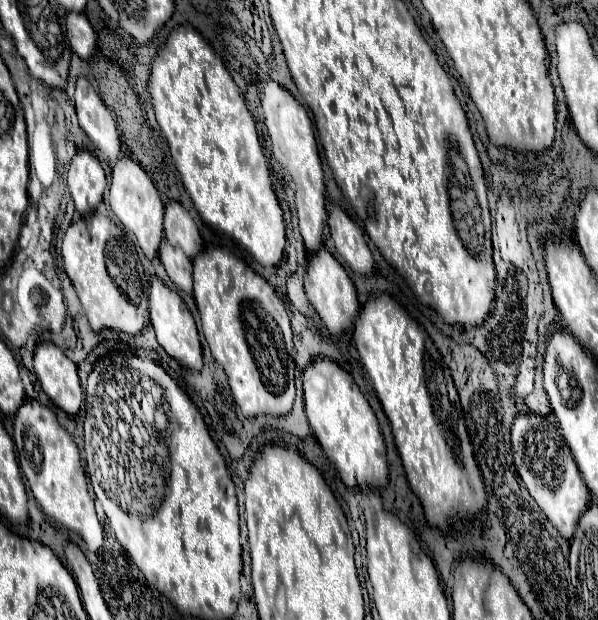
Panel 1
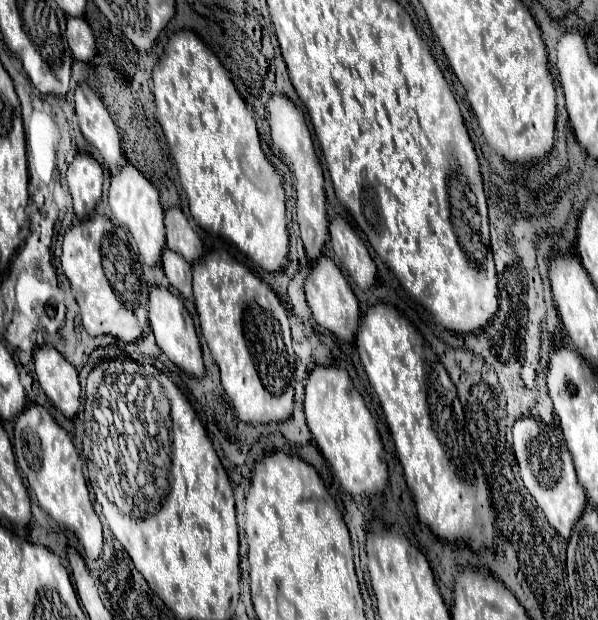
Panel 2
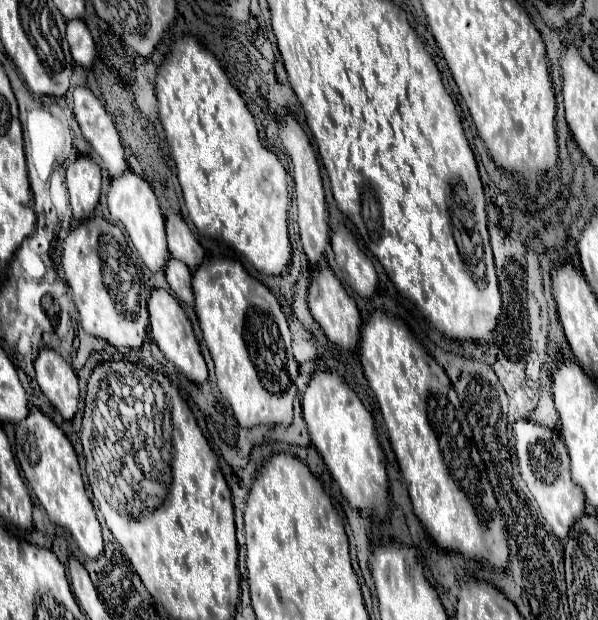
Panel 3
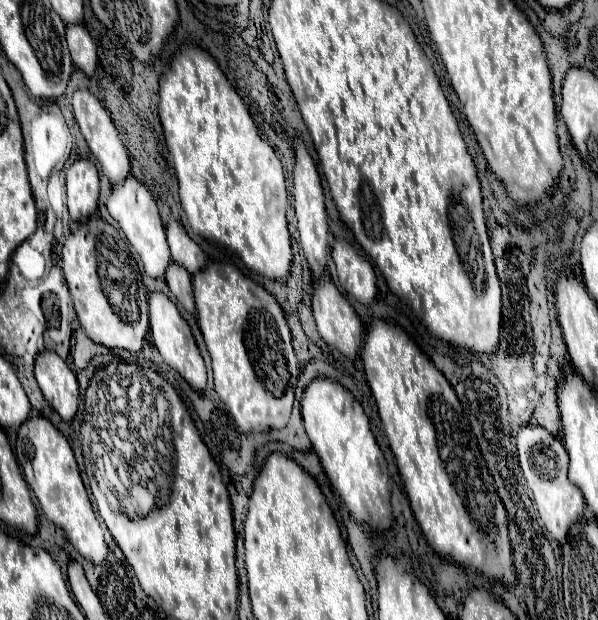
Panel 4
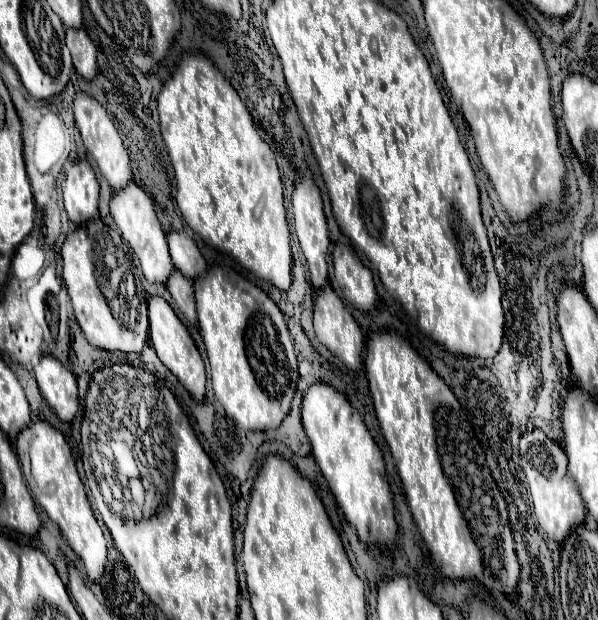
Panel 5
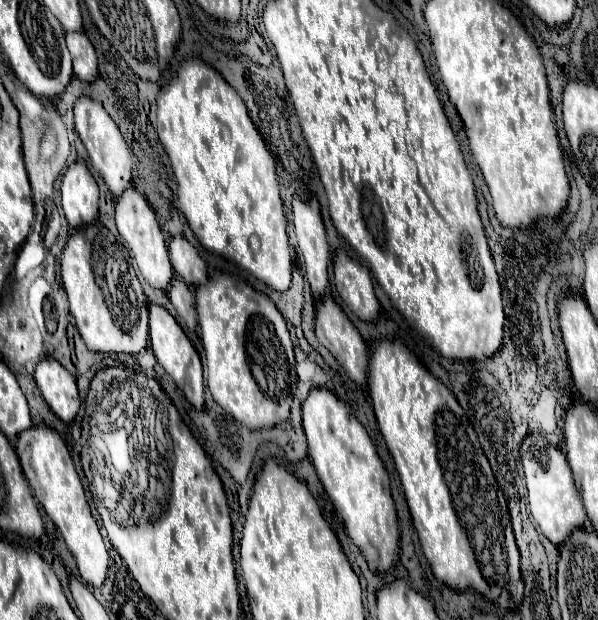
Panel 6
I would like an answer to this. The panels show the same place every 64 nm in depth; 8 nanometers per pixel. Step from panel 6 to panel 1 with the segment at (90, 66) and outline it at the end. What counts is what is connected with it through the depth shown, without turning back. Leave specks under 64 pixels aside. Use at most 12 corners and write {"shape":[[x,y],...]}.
{"shape":[[84,14],[66,16],[72,52],[88,60],[96,34]]}

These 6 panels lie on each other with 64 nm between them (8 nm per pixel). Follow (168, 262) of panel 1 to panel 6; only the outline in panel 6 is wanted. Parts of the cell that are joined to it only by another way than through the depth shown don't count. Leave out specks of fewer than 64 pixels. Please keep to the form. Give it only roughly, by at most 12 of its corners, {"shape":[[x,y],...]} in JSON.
{"shape":[[176,276],[168,298],[190,332],[196,332],[194,298]]}

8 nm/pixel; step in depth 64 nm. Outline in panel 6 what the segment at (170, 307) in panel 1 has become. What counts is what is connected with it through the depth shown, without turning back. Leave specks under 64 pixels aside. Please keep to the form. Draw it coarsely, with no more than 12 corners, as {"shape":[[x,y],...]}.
{"shape":[[150,304],[156,360],[196,410],[204,408],[202,362],[180,324]]}

